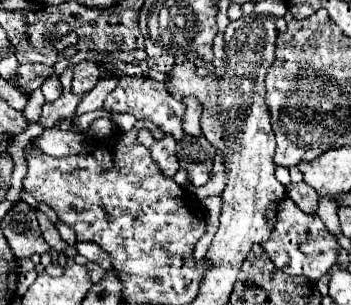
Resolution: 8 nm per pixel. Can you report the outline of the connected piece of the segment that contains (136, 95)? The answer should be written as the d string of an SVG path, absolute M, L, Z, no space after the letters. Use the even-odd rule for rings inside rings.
M121 76L119 86L107 96L105 100L105 110L111 112L127 112L133 114L137 120L151 120L155 122L167 136L175 138L177 142L185 136L183 128L181 128L181 120L183 120L183 112L185 112L185 104L177 102L167 90L163 82L151 80L151 78L139 78L139 76Z

